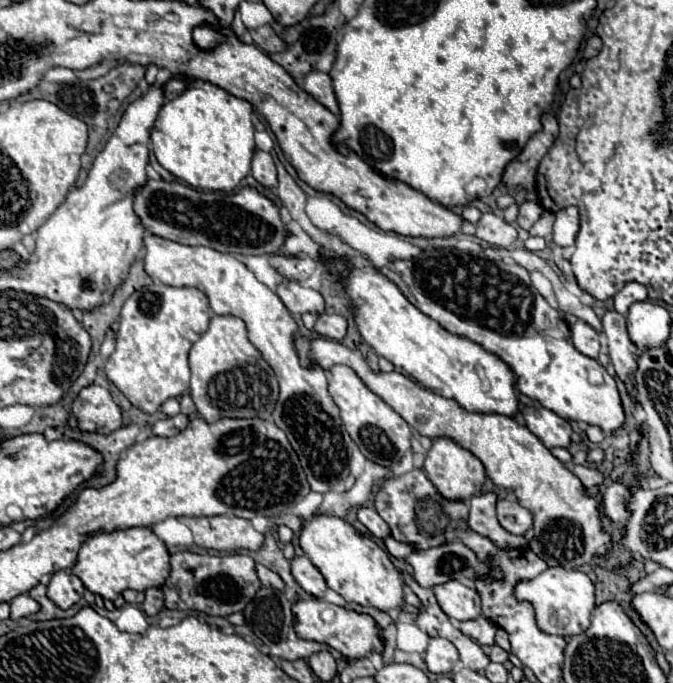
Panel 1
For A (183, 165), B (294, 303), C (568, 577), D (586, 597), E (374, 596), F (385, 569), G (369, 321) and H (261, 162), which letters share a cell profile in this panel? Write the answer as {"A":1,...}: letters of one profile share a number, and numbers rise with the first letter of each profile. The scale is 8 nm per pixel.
{"A":1,"B":2,"C":3,"D":3,"E":4,"F":4,"G":5,"H":6}

